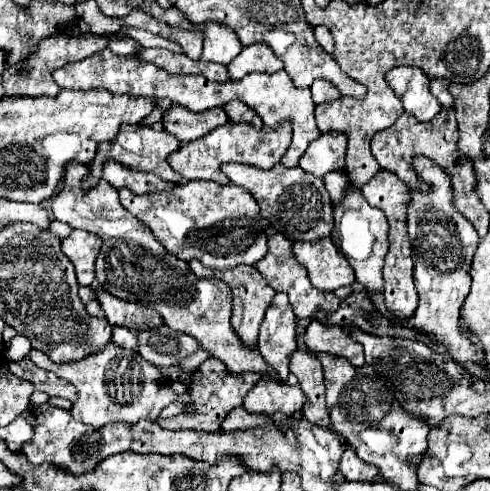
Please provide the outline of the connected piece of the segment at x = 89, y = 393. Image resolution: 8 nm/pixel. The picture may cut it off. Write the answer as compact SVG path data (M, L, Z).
M107 345L107 349L85 357L83 361L73 363L53 363L43 351L31 349L29 359L41 367L57 373L59 377L67 379L77 389L77 401L71 407L71 415L77 421L83 421L91 427L103 427L107 423L127 423L133 425L139 419L151 419L155 421L159 411L167 407L169 403L183 403L185 407L191 407L189 395L177 395L173 393L169 381L161 375L157 367L153 367L149 361L139 357L137 351L123 349L117 345Z

